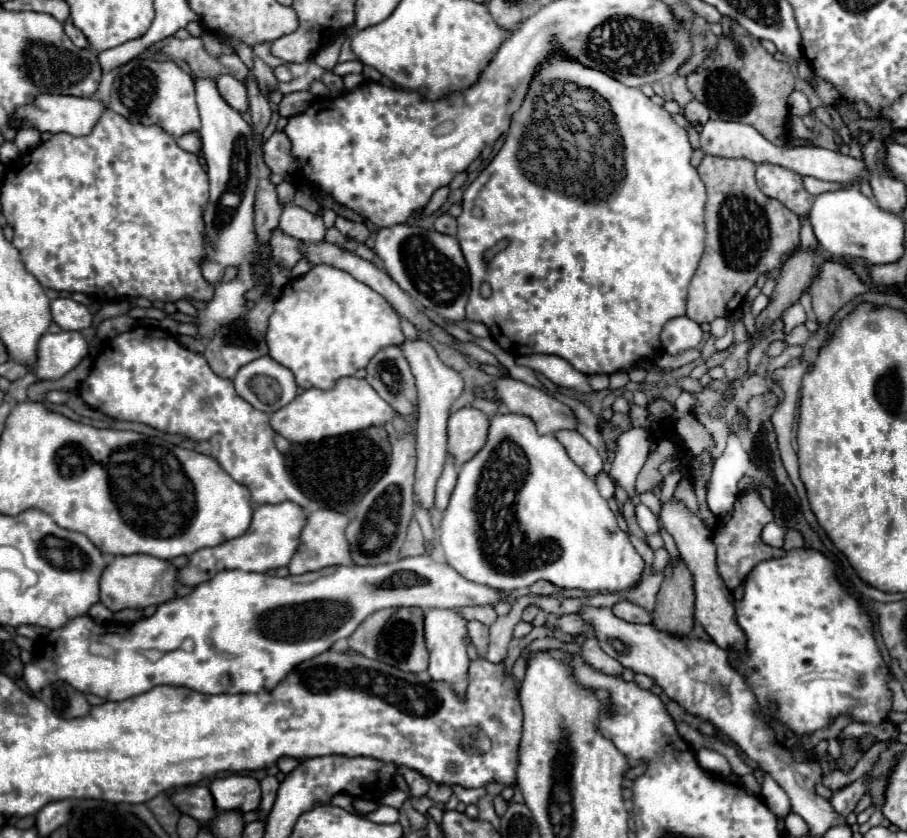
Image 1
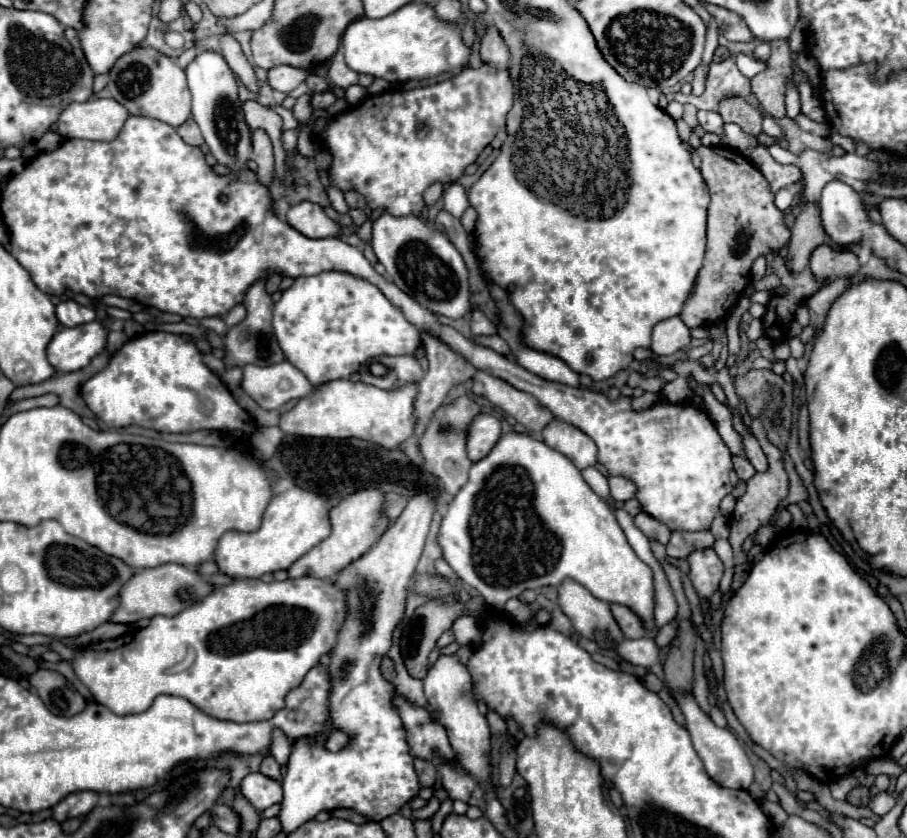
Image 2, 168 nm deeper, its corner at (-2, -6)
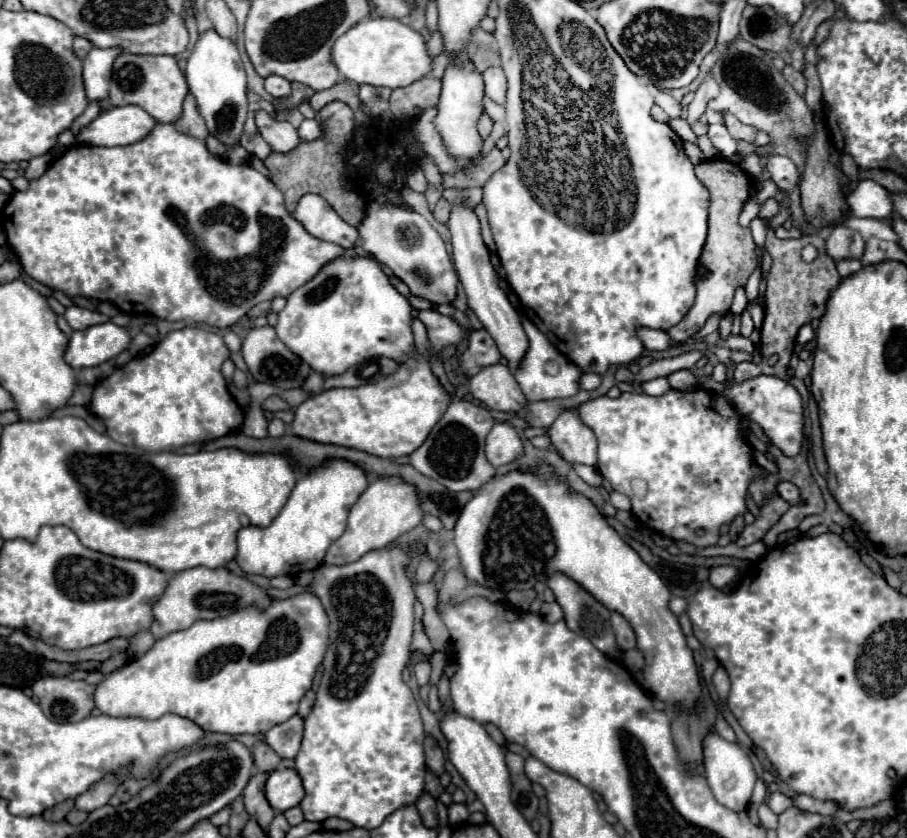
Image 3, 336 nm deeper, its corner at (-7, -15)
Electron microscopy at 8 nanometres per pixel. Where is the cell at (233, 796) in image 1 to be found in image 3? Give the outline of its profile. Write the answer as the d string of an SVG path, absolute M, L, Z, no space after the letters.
M279 768L265 782L265 798L275 812L285 812L303 800L303 784L295 770Z

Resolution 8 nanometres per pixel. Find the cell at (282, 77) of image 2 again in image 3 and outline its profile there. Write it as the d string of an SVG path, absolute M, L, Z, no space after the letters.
M267 76L265 78L265 90L275 98L285 98L291 94L291 82L283 76Z

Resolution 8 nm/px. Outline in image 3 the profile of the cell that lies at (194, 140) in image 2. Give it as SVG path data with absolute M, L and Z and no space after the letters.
M189 94L185 104L183 104L183 116L175 122L175 128L181 132L181 134L187 134L187 136L193 136L193 138L201 138L205 140L207 138L207 128L203 124L203 118L199 116L197 108L195 108L195 100L193 96Z

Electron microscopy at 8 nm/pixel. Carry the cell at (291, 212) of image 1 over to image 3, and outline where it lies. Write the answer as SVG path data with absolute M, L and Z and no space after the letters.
M307 194L299 200L293 218L301 222L301 226L315 238L339 244L341 248L353 248L359 238L357 228L349 226L345 220L337 216L337 212L315 194Z

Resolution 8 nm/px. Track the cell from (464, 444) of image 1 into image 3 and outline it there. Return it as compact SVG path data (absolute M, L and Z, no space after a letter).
M497 422L487 436L487 446L485 446L487 462L495 468L501 468L505 464L515 462L521 452L523 444L515 428L509 426L507 422Z

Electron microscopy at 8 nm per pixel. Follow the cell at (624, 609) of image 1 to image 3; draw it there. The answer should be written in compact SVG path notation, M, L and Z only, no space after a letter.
M617 612L611 614L611 624L615 628L615 636L617 636L617 644L619 648L625 652L625 650L631 650L637 646L637 638L635 638L635 632L631 628L631 624Z

